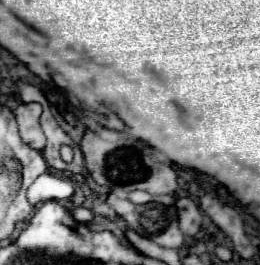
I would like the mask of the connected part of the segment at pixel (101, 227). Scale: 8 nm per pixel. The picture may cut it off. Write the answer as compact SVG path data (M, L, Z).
M94 215L94 219L92 219L88 225L90 225L92 231L112 231L118 239L122 239L124 243L130 245L128 237L124 235L124 229L122 229L122 227L118 225L118 221L114 221L114 219L108 219L108 217L104 217L104 215Z

